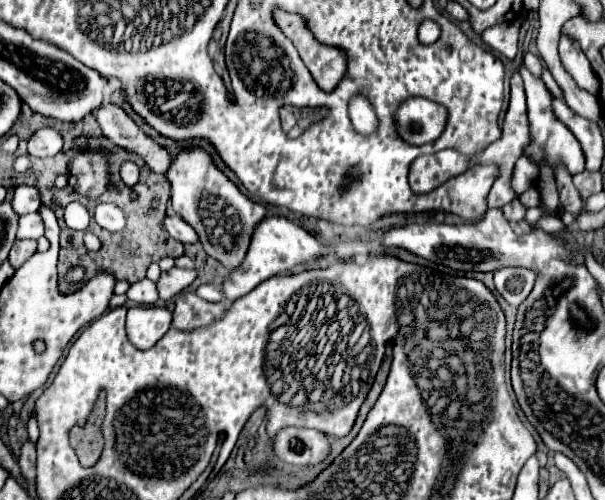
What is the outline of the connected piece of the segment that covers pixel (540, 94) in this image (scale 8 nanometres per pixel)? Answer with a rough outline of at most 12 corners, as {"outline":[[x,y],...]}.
{"outline":[[524,64],[530,154],[540,166],[586,162],[574,134],[556,118],[552,92]]}

